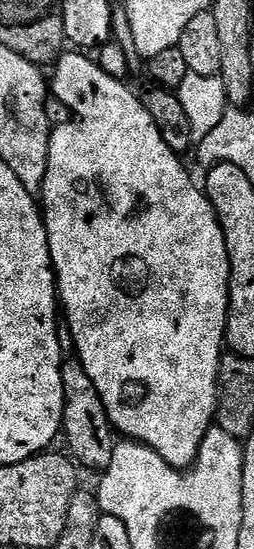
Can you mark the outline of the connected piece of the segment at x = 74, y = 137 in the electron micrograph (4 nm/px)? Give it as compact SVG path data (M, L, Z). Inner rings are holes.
M84 53L68 54L61 54L54 64L56 72L50 75L50 91L55 102L57 99L58 102L65 103L76 119L62 124L61 127L52 127L46 177L38 192L42 200L52 267L56 271L58 303L63 314L64 311L68 314L68 327L72 330L73 341L76 342L75 358L86 369L86 373L90 373L90 381L94 381L94 389L98 389L98 397L102 397L102 405L106 405L106 413L113 428L119 434L120 431L124 434L121 436L154 449L158 457L162 457L162 461L166 461L171 467L187 469L198 457L198 449L216 418L216 382L220 361L226 351L224 330L228 324L228 282L232 276L224 230L207 194L180 164L183 163L181 156L176 155L170 145L166 145L166 141L162 141L162 133L154 117L150 117L143 98L139 94L135 95L127 87L129 84L125 80L110 77L110 73L103 71L95 58L87 59L84 56L87 54Z

